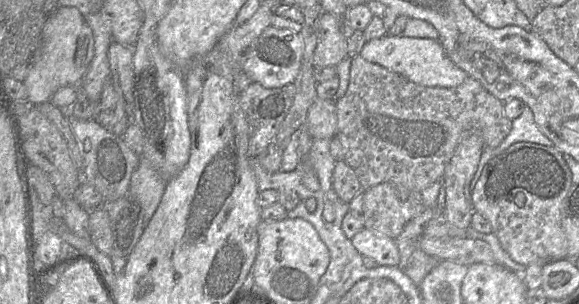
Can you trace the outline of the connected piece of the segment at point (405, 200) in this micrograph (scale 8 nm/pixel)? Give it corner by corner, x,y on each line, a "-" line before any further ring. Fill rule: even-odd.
383,182
364,192
364,228
396,239
405,225
420,215
425,206
421,191

